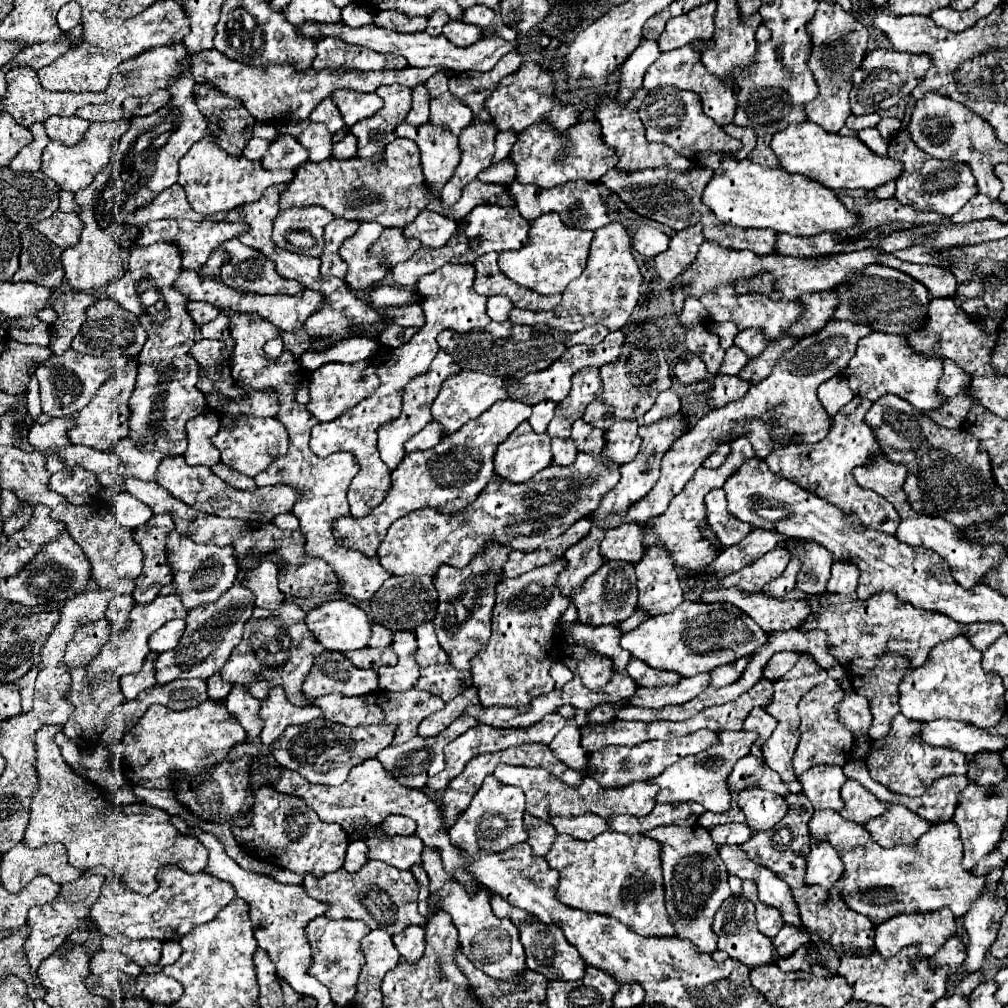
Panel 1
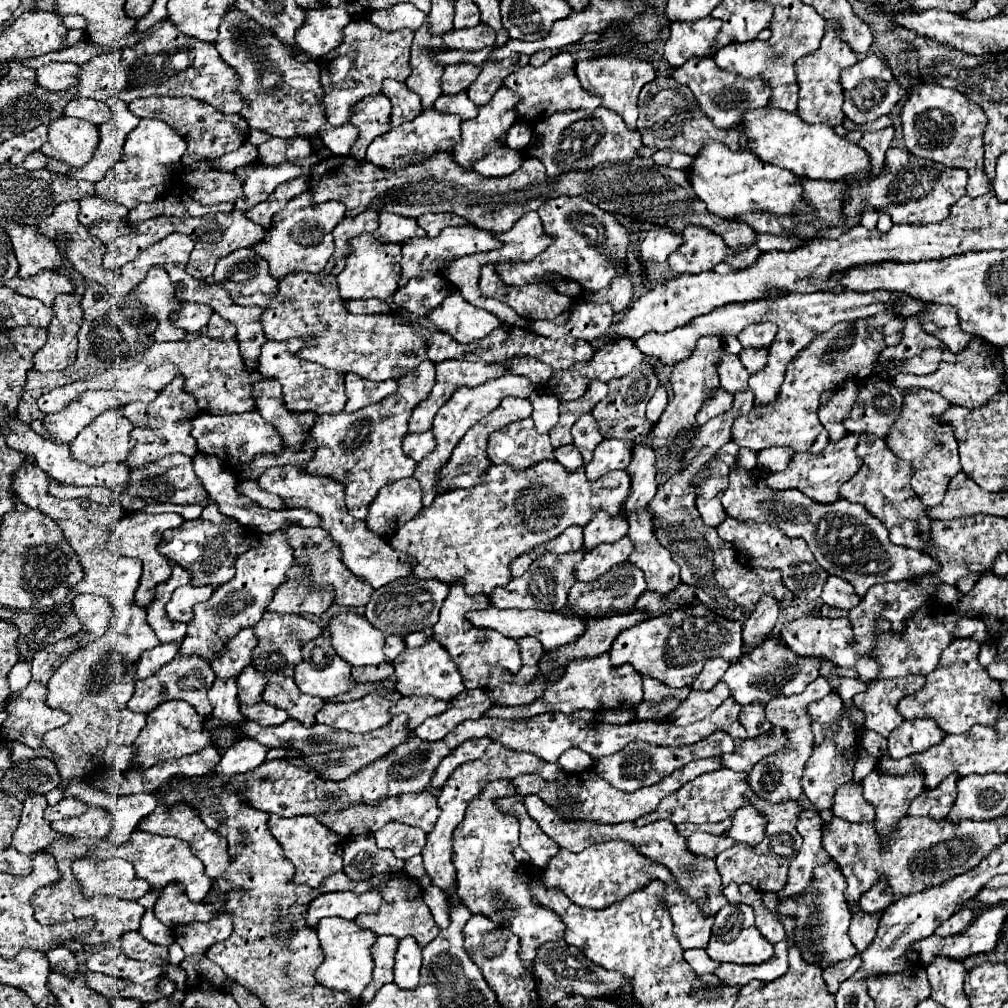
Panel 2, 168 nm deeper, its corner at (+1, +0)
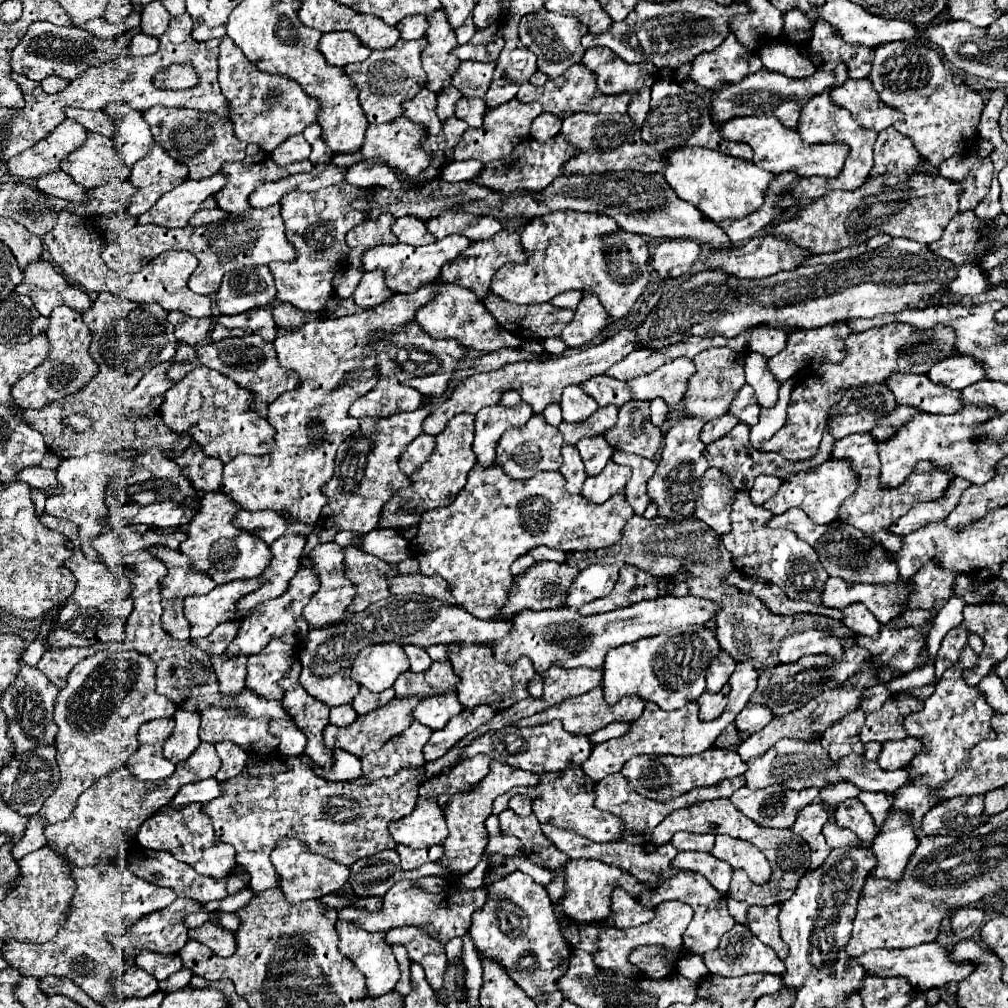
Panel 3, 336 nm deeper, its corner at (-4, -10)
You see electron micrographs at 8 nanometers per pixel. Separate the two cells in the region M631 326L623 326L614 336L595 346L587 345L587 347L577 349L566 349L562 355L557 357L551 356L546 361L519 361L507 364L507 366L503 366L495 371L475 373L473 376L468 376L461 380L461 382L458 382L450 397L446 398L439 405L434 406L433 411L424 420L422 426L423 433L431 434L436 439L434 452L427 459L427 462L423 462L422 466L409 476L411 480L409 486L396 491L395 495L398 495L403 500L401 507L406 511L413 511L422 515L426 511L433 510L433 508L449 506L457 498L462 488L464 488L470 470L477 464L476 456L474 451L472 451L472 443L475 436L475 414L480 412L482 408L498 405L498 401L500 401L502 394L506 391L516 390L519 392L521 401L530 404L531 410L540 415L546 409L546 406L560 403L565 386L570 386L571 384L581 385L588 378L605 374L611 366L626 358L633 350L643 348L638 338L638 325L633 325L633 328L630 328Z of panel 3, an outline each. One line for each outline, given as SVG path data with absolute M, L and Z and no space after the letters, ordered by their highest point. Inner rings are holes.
M638 325L623 326L614 336L595 346L566 349L562 355L551 356L546 361L519 361L495 371L475 373L458 382L449 398L433 407L433 411L425 418L423 433L436 437L443 432L448 421L461 413L477 414L482 408L498 405L502 394L508 390L519 392L521 401L530 404L531 410L540 415L548 405L560 403L565 386L581 385L588 378L597 377L620 362L633 350L643 348L638 338Z
M461 413L448 421L443 432L435 437L434 452L427 462L423 462L410 477L411 483L407 488L397 490L395 495L403 500L402 508L422 515L433 508L449 506L464 488L470 470L477 464L472 451L475 436L475 415Z

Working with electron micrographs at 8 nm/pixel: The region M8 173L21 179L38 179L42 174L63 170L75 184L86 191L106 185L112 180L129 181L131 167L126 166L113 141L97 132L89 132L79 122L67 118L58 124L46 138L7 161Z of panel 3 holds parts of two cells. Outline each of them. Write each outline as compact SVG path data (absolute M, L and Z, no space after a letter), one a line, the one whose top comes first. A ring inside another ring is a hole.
M66 117L46 138L10 158L8 173L29 180L57 171L62 159L82 146L86 136L87 130L79 122Z
M89 131L82 146L62 159L59 169L86 191L112 180L129 181L131 175L131 167L124 164L113 141Z

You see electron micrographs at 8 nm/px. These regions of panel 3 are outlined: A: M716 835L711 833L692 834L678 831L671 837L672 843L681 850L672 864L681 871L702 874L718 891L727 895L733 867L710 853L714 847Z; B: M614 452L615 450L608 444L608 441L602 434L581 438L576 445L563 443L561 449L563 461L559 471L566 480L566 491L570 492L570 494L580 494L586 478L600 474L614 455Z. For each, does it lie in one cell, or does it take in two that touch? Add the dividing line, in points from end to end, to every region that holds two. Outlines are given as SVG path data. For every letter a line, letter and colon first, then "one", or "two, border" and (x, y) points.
A: two, border (681, 851), (699, 850), (709, 852)
B: two, border (575, 445), (584, 466), (584, 471), (588, 476)

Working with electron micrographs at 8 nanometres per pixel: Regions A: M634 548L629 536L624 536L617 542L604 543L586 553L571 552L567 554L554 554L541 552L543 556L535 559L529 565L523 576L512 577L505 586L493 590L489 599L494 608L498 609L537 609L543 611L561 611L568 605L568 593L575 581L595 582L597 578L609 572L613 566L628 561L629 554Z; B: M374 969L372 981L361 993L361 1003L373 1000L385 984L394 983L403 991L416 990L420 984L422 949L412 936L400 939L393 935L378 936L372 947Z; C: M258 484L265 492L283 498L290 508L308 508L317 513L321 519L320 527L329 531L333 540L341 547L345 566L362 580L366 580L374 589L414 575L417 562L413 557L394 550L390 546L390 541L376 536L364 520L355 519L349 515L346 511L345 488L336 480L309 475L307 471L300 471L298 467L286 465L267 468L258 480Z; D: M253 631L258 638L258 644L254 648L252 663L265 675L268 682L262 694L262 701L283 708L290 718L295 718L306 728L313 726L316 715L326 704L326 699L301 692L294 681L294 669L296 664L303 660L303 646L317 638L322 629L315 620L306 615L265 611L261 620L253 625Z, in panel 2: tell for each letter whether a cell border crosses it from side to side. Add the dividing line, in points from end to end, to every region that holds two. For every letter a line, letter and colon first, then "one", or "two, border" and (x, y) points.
A: two, border (584, 553), (572, 570), (573, 576), (576, 579)
B: two, border (399, 939), (393, 964), (394, 982)
C: one
D: one

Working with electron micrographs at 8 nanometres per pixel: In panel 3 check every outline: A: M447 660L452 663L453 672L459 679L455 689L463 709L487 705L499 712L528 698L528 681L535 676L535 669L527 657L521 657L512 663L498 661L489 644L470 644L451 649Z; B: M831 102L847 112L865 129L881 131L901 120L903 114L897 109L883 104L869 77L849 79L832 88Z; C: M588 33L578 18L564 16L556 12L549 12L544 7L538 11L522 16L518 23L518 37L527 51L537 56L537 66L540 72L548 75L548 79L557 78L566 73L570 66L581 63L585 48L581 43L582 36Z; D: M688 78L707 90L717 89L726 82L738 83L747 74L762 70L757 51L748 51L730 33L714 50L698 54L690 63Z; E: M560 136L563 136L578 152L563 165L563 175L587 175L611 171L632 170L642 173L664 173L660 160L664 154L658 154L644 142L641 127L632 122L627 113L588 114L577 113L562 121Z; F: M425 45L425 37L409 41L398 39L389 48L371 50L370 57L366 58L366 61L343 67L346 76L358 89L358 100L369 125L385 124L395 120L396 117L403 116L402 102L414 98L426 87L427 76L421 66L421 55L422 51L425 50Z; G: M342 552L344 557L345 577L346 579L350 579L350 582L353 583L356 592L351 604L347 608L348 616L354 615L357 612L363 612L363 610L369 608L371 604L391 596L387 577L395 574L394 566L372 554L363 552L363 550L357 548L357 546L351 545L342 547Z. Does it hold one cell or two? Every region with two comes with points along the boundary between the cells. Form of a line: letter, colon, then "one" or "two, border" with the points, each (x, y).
A: one
B: one
C: one
D: one
E: one
F: one
G: one

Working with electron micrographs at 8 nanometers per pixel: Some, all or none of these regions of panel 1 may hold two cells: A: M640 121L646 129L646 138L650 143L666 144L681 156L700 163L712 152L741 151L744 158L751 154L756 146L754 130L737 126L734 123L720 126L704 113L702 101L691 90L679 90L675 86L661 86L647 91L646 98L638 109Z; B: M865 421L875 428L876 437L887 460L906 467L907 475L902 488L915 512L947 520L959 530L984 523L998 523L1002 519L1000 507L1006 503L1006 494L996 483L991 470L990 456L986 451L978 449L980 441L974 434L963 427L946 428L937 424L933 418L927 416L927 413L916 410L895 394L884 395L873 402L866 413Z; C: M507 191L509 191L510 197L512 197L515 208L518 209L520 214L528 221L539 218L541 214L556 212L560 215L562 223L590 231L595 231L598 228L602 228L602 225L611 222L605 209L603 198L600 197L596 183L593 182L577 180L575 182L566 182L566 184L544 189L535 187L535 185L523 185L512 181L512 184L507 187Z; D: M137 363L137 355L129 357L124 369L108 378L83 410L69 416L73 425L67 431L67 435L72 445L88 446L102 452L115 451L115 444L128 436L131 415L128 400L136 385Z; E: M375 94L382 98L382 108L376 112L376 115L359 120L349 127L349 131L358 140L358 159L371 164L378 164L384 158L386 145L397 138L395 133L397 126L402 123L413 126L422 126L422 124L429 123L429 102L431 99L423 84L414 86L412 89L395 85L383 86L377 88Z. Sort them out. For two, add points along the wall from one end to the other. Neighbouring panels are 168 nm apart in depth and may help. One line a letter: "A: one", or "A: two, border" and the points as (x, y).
A: two, border (723, 127), (722, 130), (727, 135), (735, 137), (741, 143), (741, 150)
B: one
C: one
D: one
E: two, border (412, 89), (410, 106), (403, 119), (404, 122)

